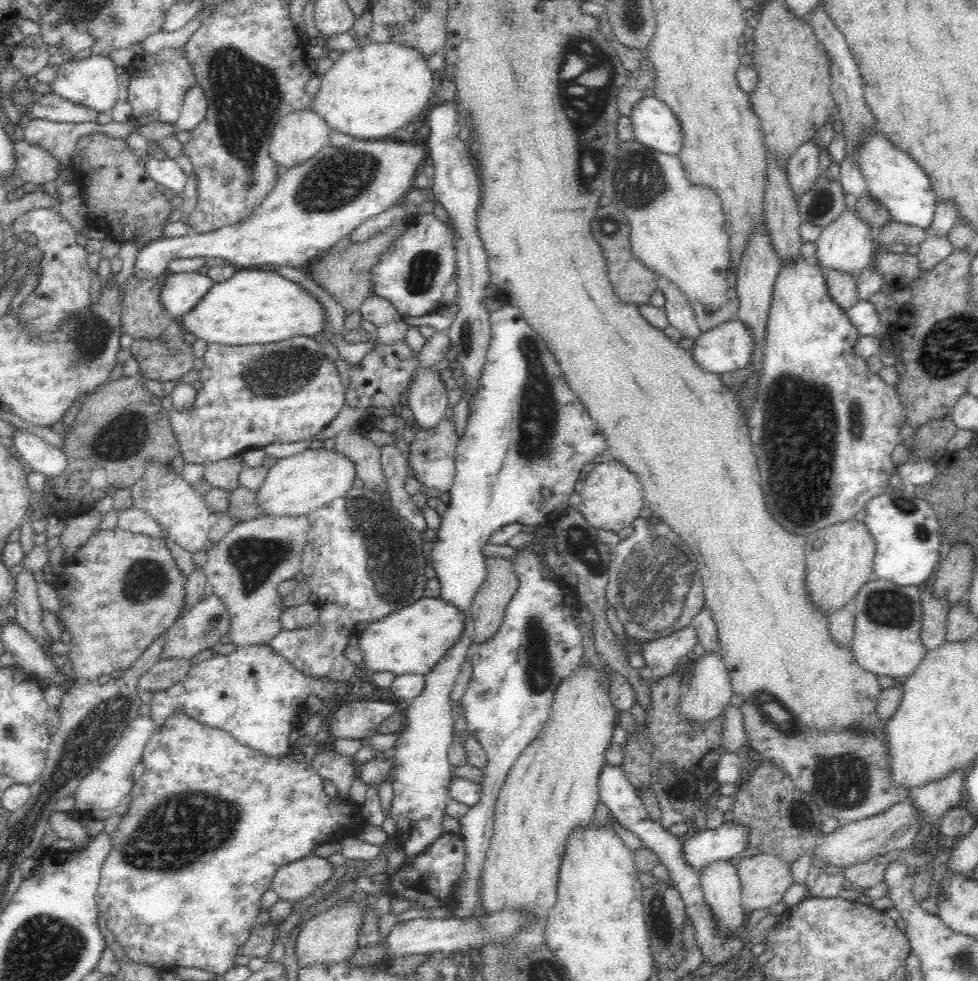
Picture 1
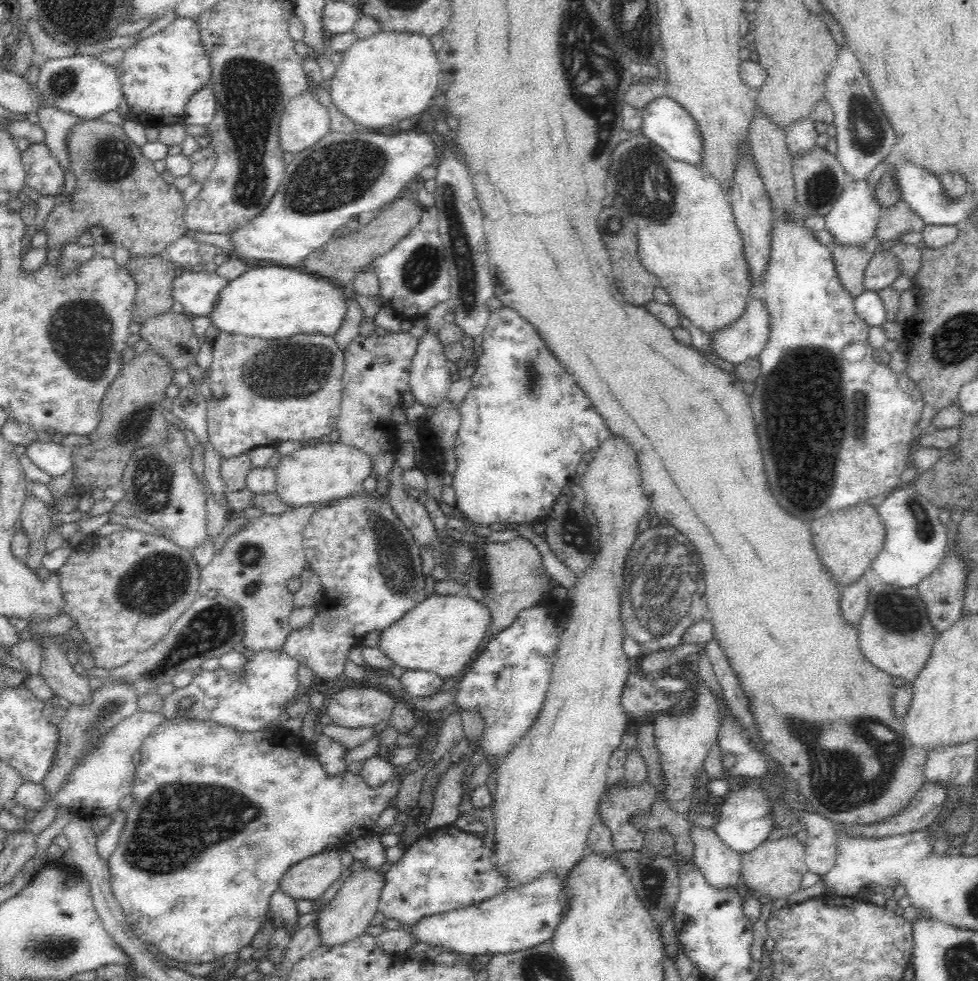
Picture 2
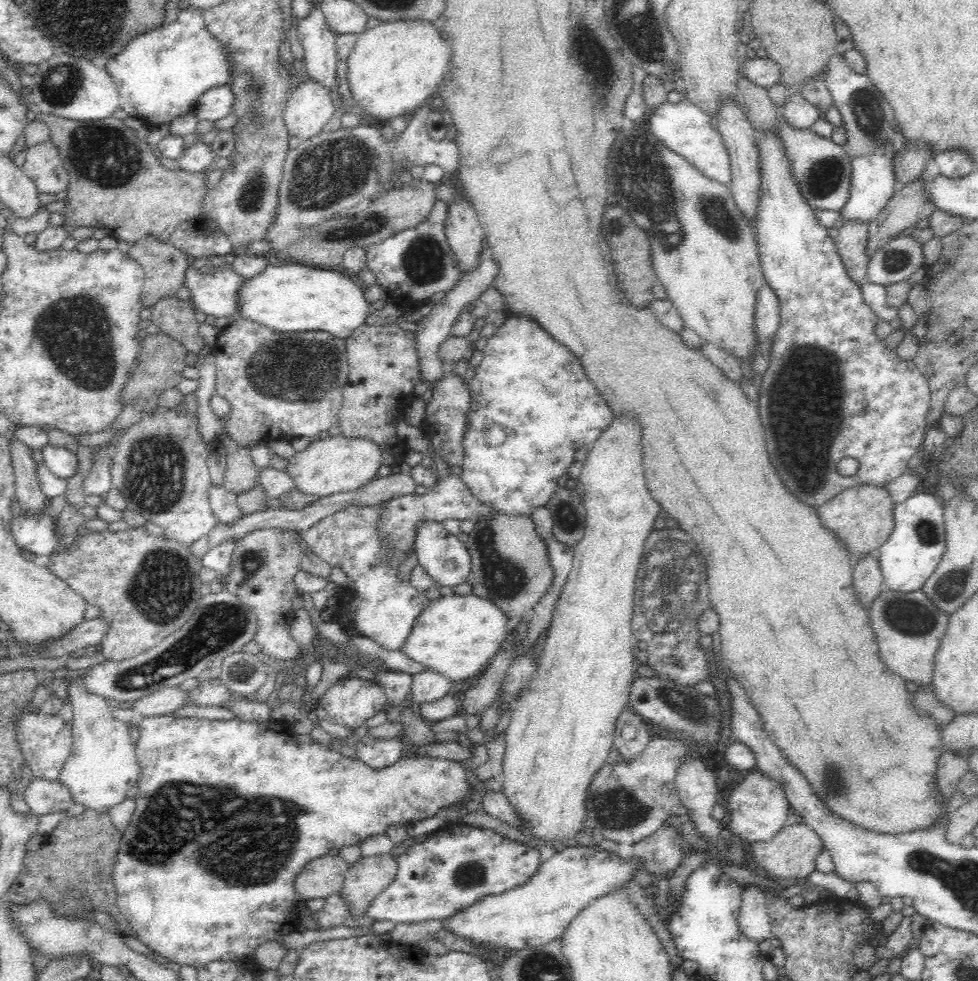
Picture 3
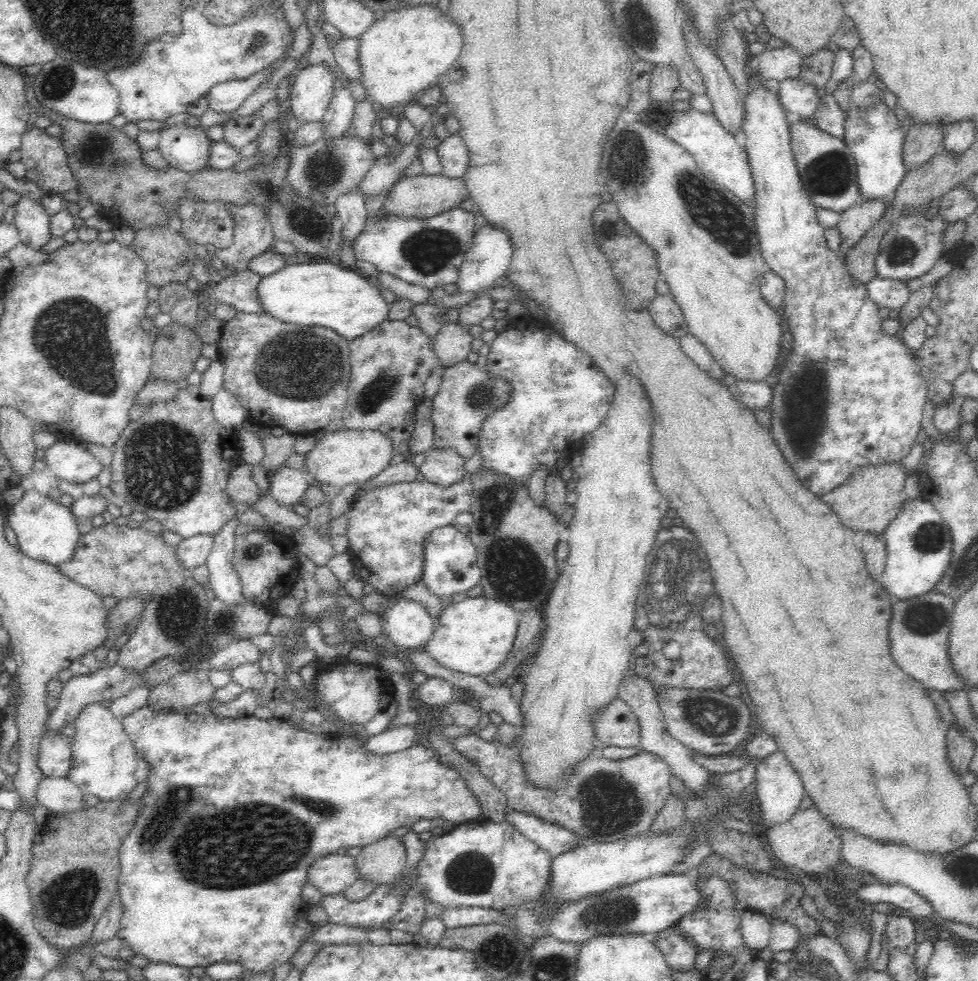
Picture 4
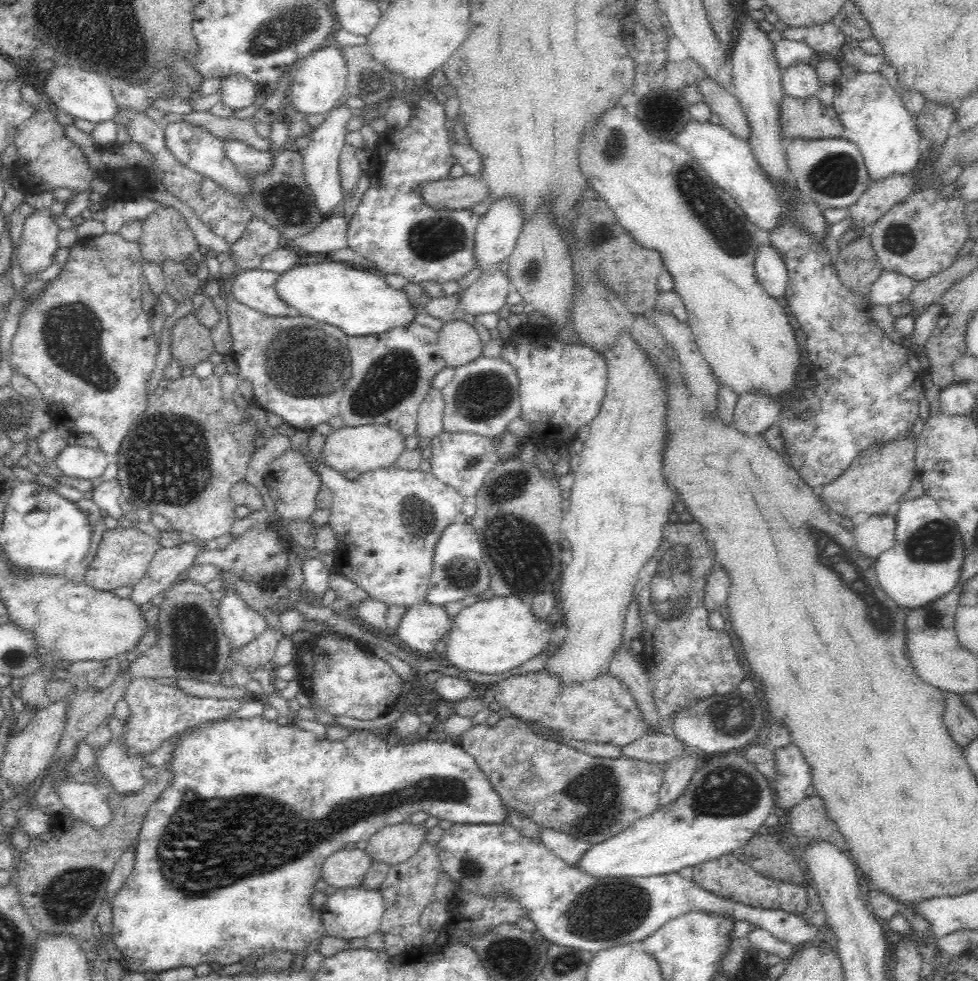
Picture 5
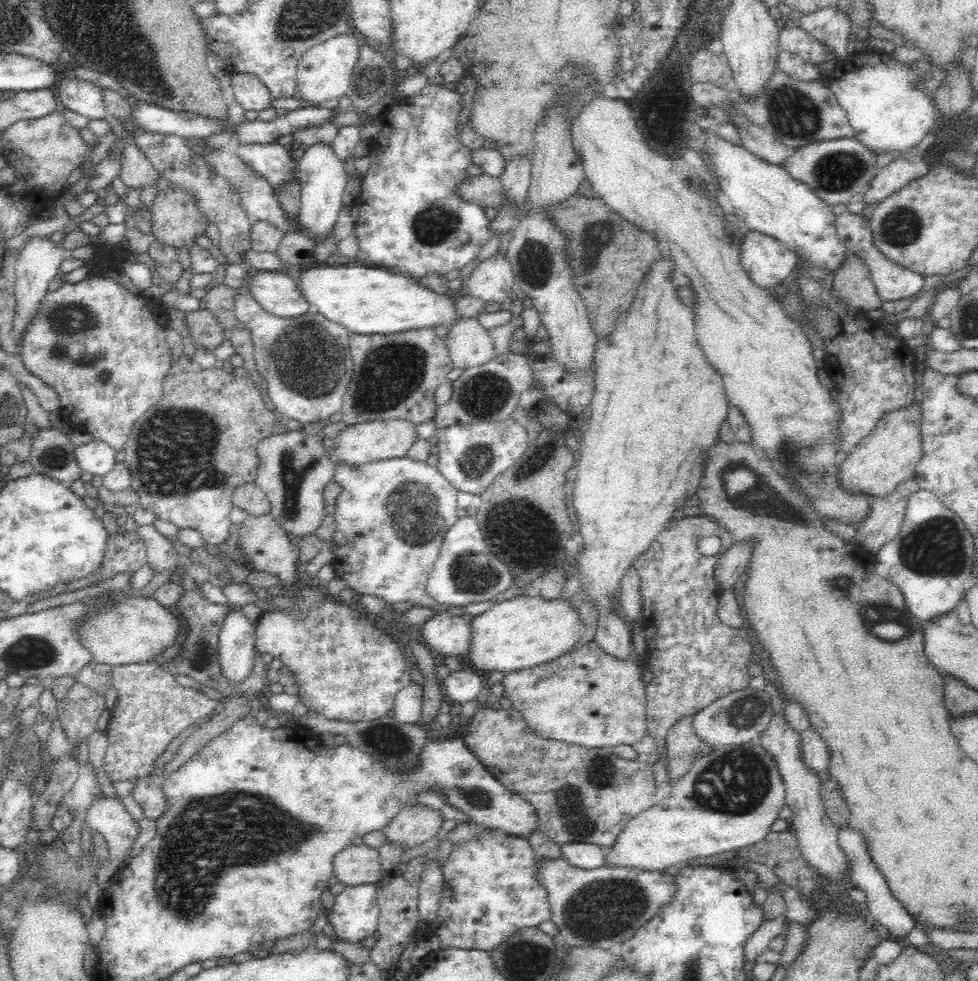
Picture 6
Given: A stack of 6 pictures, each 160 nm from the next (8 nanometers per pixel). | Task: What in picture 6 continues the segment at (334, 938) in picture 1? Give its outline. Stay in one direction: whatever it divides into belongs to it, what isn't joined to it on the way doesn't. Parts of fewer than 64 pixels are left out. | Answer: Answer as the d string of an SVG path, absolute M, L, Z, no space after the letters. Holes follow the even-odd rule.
M415 803L403 806L400 812L383 828L386 843L402 846L402 849L418 846L443 831L440 811Z

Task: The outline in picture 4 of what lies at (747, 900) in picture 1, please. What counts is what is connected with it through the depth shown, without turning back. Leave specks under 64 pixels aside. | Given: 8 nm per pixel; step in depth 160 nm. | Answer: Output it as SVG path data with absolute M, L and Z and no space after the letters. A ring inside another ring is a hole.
M812 805L806 810L798 809L792 818L785 823L767 828L762 835L766 839L766 845L770 847L771 856L778 858L786 867L793 867L797 874L807 879L812 876L826 875L828 870L841 860L842 839L830 824L831 822L820 814L817 807Z

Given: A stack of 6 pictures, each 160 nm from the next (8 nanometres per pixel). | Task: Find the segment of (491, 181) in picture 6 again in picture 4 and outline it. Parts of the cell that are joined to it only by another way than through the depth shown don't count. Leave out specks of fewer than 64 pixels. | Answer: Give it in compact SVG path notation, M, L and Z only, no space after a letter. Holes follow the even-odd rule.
M442 174L402 176L388 191L388 196L376 217L383 219L386 215L394 215L394 217L428 218L432 215L451 212L464 199L469 199L469 196L464 187L463 177L448 178Z

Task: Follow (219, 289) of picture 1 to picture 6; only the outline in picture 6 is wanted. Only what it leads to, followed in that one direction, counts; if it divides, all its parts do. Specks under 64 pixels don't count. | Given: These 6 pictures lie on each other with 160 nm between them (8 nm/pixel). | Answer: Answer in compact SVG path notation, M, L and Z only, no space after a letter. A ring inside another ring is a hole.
M316 264L316 266L310 269L302 270L298 268L297 271L293 273L293 275L295 276L294 281L296 281L296 285L298 285L300 293L304 295L304 299L308 301L308 305L312 306L311 311L320 313L322 316L328 318L328 320L331 320L332 322L337 322L338 324L344 325L344 327L349 330L350 334L392 334L416 328L433 328L435 326L440 326L440 324L449 328L460 317L458 314L456 314L456 309L454 309L454 302L456 299L454 293L448 292L446 294L438 294L436 291L428 289L428 287L418 285L416 281L414 282L410 280L408 278L408 275L404 273L401 275L394 275L394 273L392 273L392 270L388 270L382 267L364 268L364 266L353 266L350 264L330 266L326 264Z

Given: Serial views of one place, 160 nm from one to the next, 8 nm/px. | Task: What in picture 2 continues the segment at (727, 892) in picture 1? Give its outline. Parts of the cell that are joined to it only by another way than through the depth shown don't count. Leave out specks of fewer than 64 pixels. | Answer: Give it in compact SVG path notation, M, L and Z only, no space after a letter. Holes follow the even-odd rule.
M691 827L691 837L694 845L693 861L696 863L698 870L704 875L706 883L713 889L740 890L738 885L742 882L741 878L741 854L730 847L724 845L718 835L714 833L714 829L706 829L699 827Z

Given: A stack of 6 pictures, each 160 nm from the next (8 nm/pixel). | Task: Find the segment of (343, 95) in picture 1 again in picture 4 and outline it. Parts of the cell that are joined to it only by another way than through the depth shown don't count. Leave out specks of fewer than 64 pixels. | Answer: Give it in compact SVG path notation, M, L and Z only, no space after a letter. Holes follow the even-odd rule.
M412 6L412 8L402 8L402 10L392 10L387 12L384 17L376 20L369 28L368 31L365 31L364 34L361 34L359 37L359 46L358 46L358 63L360 67L360 82L362 88L366 93L366 97L370 102L372 102L377 109L380 111L382 108L386 110L391 110L397 106L408 104L409 102L418 101L420 95L426 89L434 86L438 83L438 78L441 74L444 74L455 62L460 58L461 49L463 46L463 36L462 31L458 29L454 22L451 22L451 19L444 16L442 12L437 8L437 6Z

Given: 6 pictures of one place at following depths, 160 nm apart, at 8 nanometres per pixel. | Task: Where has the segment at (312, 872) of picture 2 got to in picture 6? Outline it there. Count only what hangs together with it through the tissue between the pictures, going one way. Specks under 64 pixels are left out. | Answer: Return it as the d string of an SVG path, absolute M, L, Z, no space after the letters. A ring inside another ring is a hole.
M349 844L332 860L332 874L346 885L375 883L383 874L378 849Z

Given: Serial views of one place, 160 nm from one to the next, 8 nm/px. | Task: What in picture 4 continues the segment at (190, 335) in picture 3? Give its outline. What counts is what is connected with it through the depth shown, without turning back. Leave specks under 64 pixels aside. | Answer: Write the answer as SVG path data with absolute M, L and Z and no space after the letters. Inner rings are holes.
M171 282L159 288L156 301L160 313L169 314L172 321L195 330L201 301L198 291L188 290L184 283Z

